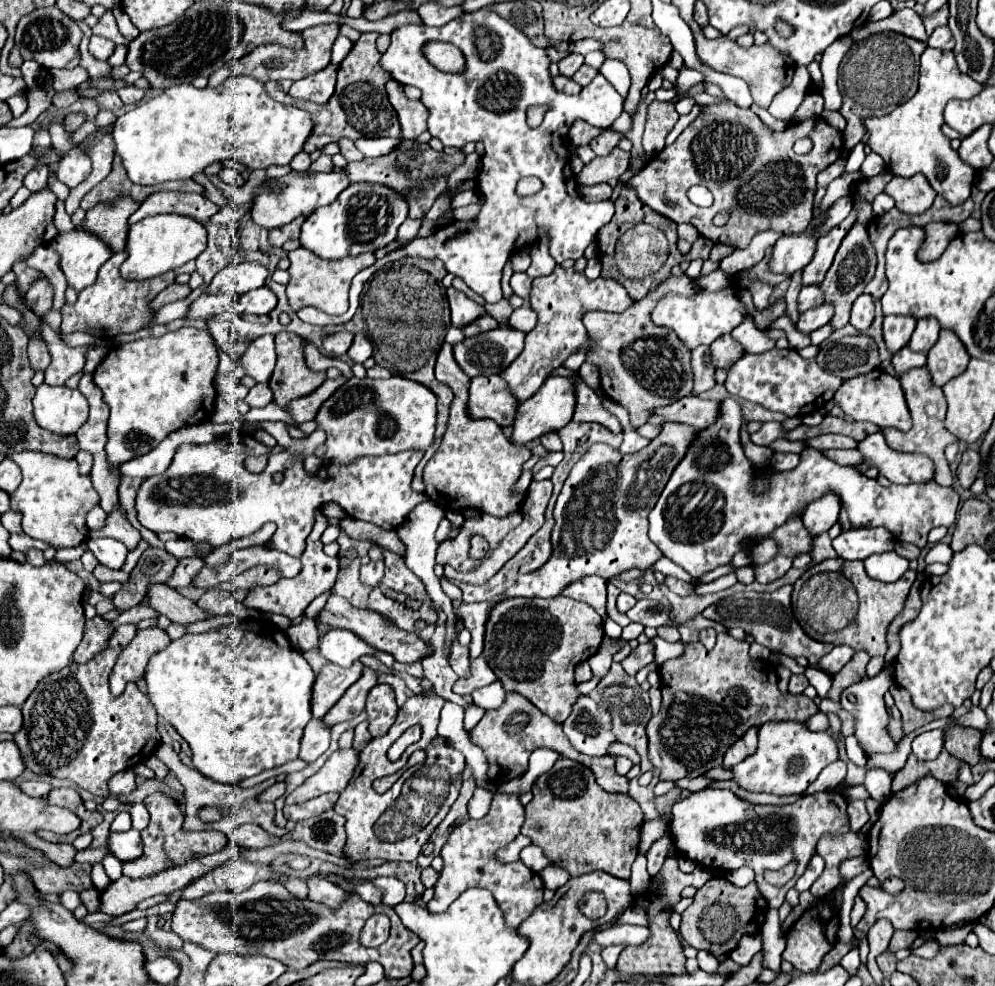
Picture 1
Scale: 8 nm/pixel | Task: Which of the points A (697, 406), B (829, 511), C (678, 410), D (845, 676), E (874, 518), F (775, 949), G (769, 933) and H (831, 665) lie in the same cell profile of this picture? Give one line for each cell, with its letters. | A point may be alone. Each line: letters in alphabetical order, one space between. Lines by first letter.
A C
B
D
E
F G
H

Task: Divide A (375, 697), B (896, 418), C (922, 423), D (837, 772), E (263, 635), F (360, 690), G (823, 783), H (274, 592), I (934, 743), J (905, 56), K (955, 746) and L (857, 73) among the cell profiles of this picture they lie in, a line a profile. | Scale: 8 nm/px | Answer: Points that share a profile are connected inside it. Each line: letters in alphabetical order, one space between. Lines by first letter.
A
B
C
D G
E
F
H
I
J L
K

